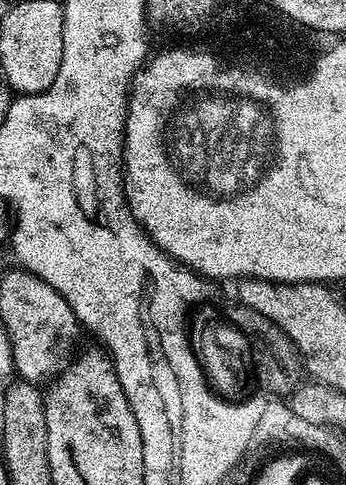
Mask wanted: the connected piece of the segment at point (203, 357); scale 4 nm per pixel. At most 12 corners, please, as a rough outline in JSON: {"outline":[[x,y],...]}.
{"outline":[[213,310],[194,318],[189,347],[210,390],[243,402],[255,374],[245,333]]}

